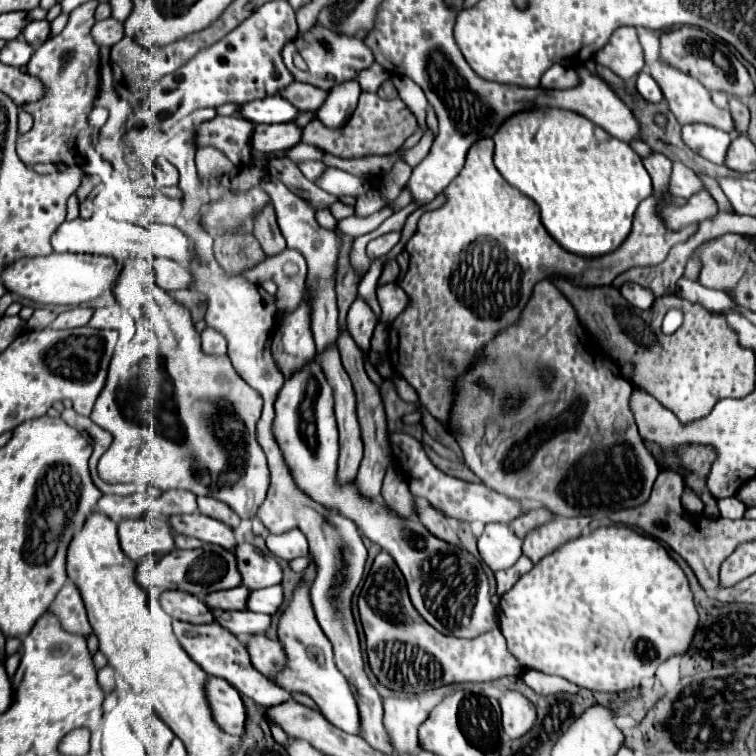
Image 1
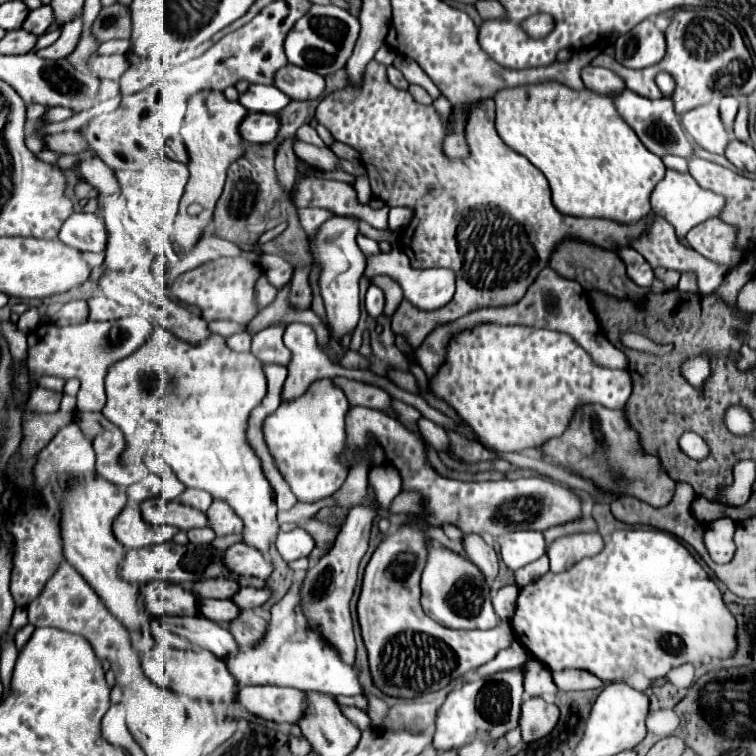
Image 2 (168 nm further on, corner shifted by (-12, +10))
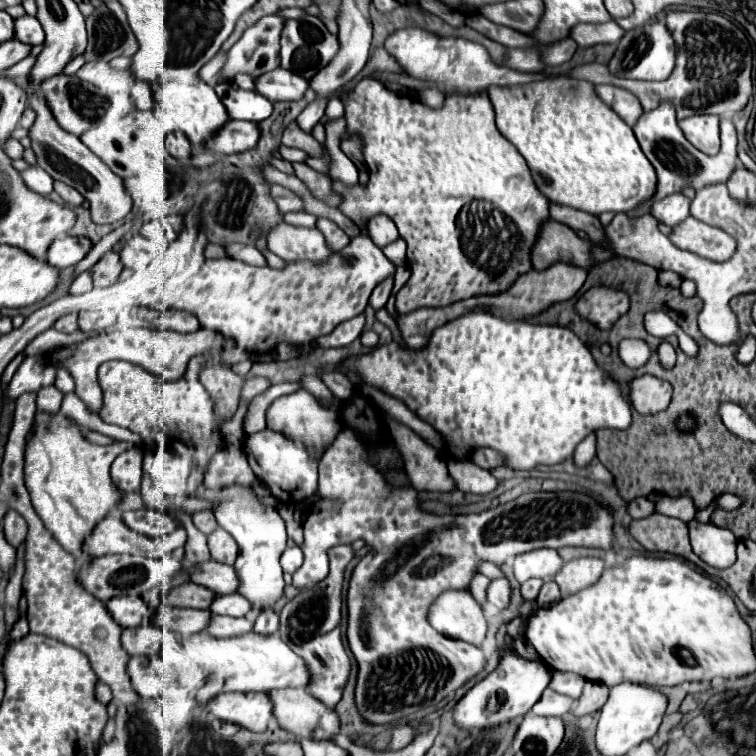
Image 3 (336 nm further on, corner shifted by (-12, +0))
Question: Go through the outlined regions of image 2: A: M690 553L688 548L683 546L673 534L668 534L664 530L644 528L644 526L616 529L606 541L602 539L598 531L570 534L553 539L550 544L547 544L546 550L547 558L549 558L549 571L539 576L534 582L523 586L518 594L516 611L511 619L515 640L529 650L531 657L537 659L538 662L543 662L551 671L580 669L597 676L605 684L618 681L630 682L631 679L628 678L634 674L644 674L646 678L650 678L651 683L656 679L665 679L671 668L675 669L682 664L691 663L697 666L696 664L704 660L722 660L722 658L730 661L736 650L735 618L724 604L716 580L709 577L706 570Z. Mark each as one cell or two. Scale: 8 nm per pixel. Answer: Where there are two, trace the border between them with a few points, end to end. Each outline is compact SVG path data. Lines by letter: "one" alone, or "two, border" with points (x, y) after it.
A: two, border (605, 541), (597, 553), (582, 557), (570, 567), (559, 572), (549, 571)

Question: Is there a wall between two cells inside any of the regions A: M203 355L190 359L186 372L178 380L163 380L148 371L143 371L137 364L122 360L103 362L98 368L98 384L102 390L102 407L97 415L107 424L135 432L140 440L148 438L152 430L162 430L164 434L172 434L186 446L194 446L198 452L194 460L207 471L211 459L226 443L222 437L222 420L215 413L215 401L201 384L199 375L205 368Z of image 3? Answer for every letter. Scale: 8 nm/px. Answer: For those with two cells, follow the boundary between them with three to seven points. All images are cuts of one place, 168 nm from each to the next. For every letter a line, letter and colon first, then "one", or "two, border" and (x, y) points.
A: one

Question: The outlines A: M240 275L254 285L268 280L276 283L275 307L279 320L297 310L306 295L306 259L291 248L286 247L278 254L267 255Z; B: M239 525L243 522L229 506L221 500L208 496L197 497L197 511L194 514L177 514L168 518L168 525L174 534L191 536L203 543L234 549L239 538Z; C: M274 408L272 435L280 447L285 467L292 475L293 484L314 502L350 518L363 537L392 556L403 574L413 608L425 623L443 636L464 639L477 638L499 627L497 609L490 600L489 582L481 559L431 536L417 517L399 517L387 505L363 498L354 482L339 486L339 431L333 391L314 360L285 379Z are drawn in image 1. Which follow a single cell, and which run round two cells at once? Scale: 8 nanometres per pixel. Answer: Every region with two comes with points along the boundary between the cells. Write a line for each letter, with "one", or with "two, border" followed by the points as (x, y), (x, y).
A: one
B: two, border (196, 511), (223, 521), (237, 532)
C: one

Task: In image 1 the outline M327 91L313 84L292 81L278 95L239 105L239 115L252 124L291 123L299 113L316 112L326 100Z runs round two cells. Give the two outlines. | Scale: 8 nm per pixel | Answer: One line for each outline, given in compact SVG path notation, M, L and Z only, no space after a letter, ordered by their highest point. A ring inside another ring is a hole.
M292 81L278 92L281 98L294 105L299 113L306 111L316 112L326 100L327 91L313 86L313 84Z
M280 95L252 100L239 105L238 111L242 118L252 121L252 124L291 123L299 115L297 108Z

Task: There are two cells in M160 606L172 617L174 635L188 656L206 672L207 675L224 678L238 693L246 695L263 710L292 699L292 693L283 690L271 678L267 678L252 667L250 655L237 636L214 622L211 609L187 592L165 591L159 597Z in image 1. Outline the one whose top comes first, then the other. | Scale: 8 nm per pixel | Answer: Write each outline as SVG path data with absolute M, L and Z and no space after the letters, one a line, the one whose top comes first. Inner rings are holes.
M165 591L159 597L160 606L175 620L195 625L210 624L214 621L211 609L187 592Z
M180 620L172 621L174 635L188 656L206 672L207 675L224 678L238 693L246 695L263 710L292 699L292 693L283 690L271 678L267 678L252 667L250 655L237 636L212 621L210 624L195 625Z

